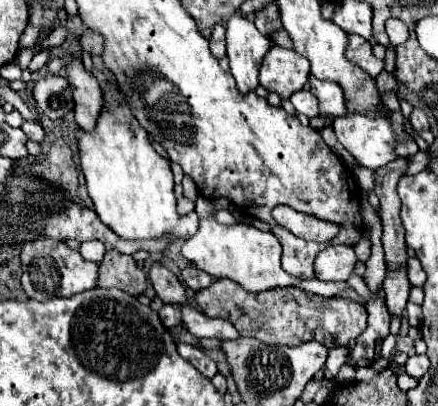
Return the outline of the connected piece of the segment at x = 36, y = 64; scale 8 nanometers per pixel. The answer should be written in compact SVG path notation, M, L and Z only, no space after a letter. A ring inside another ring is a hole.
M41 49L39 53L35 53L35 57L33 57L31 63L27 65L27 69L29 69L31 73L35 73L35 71L39 71L39 69L47 63L47 59L49 59L49 51L47 51L47 49Z

